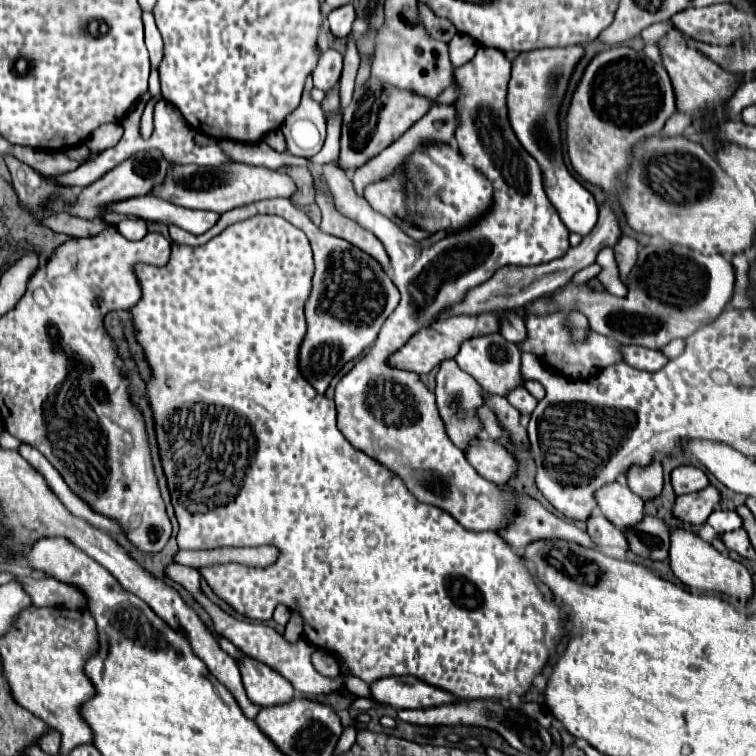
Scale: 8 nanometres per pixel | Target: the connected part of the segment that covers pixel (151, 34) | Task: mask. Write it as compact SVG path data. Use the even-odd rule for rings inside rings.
M150 11L142 13L142 21L144 21L144 33L146 33L146 47L150 53L150 63L152 67L158 67L162 61L162 37L160 31L154 23L154 15Z

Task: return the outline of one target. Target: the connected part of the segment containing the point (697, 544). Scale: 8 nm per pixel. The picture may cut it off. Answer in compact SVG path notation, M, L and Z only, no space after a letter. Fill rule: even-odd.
M686 529L672 531L670 565L672 565L674 575L692 591L724 593L744 605L752 599L752 579L750 579L750 573L746 571L746 567L738 561L732 561L728 555L716 551L712 545L704 543L696 533L690 533Z

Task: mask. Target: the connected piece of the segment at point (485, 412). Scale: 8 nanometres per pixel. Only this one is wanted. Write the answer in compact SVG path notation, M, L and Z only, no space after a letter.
M488 405L480 407L480 419L484 421L484 431L486 431L486 433L488 433L492 439L498 439L498 437L502 437L502 433L504 433L504 427L500 425L500 421L498 421L496 413L492 411L492 407L488 407Z

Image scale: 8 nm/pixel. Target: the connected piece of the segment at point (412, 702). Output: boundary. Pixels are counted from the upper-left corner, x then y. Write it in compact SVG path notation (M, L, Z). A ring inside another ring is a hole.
M388 677L388 681L378 681L376 685L370 685L370 689L380 703L392 705L396 709L426 709L458 701L442 689L432 689L432 685L416 681L416 677Z

